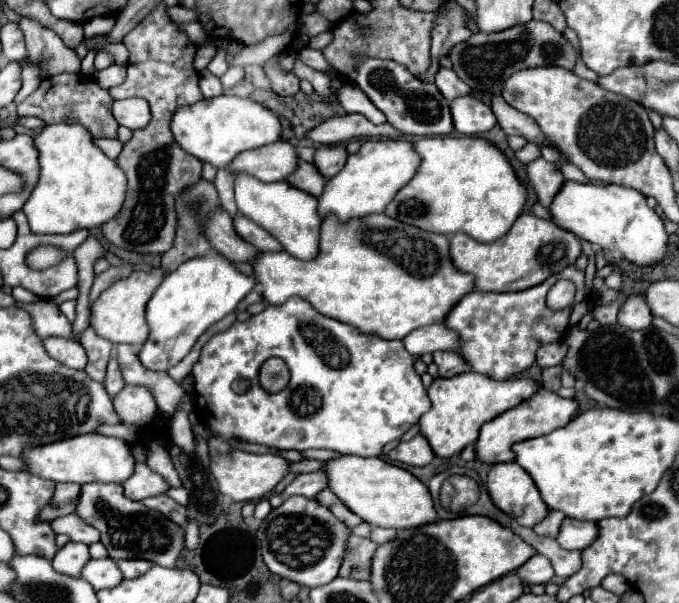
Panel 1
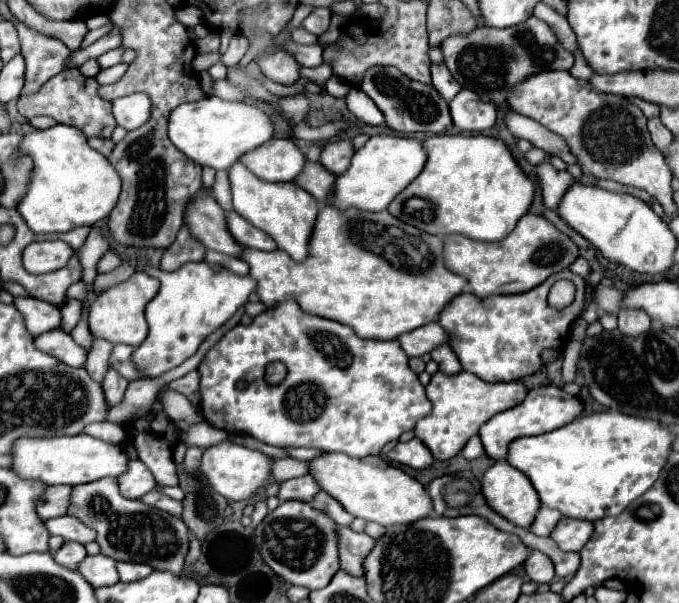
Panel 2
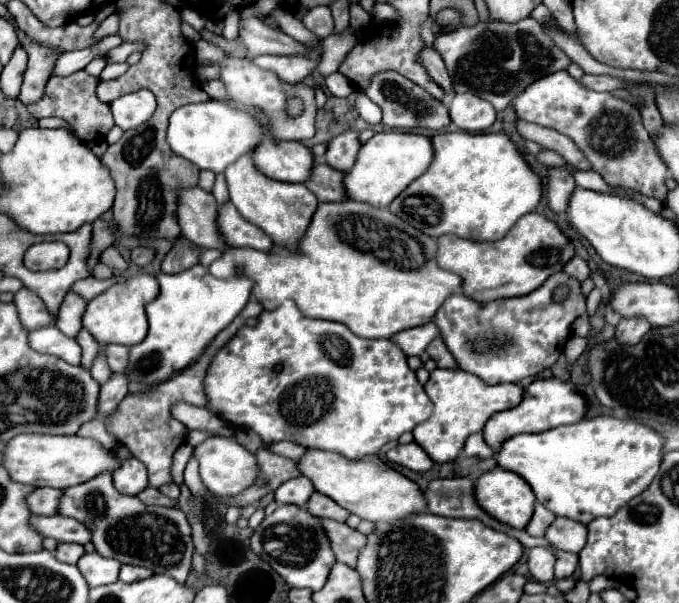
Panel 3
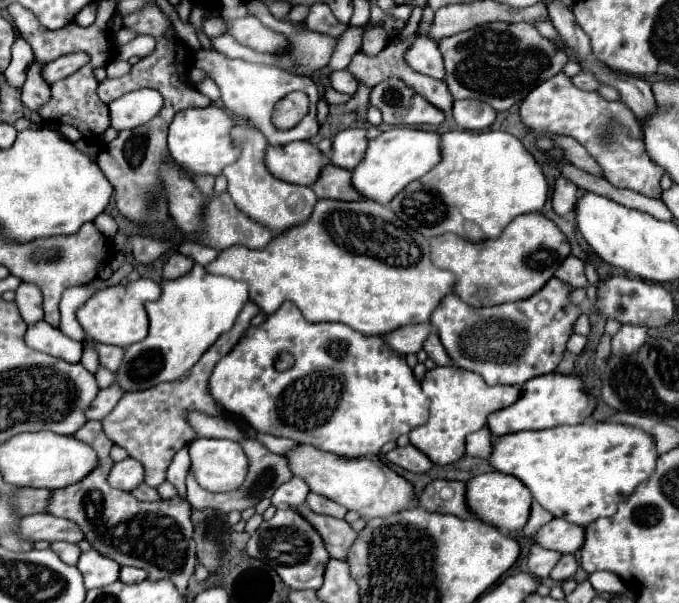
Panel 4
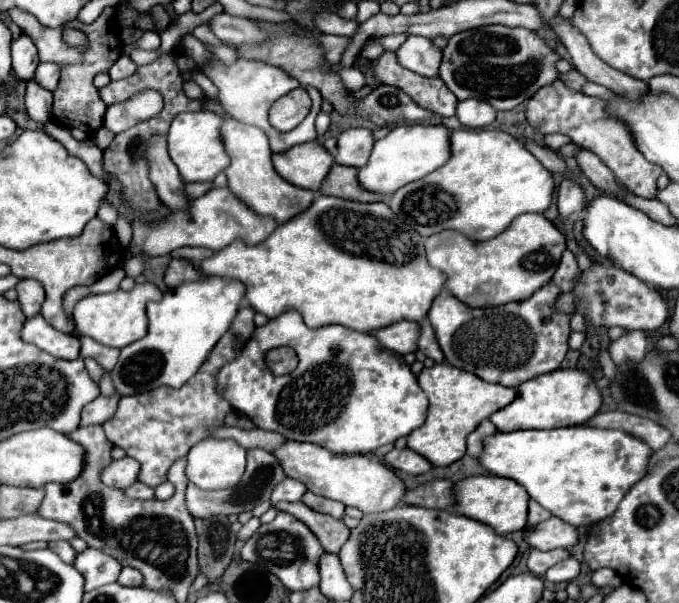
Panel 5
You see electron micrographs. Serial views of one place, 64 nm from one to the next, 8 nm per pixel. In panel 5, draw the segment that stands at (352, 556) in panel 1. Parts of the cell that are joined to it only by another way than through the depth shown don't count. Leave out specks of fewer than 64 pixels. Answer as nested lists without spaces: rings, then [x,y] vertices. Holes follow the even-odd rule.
[[[280,502],[280,504],[274,504],[274,508],[280,512],[288,512],[296,516],[300,522],[304,522],[314,532],[314,536],[320,540],[320,546],[326,552],[338,554],[342,544],[348,540],[350,530],[344,526],[342,520],[312,512],[312,508],[308,508],[302,502]]]

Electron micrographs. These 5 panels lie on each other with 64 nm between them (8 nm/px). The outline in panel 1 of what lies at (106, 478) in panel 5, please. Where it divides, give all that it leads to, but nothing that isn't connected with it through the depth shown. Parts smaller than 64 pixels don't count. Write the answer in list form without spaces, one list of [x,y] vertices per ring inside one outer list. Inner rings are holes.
[[[136,462],[134,474],[122,484],[122,488],[124,488],[126,498],[144,500],[150,496],[164,494],[170,486],[164,484],[164,480],[156,472],[152,472],[144,462]]]

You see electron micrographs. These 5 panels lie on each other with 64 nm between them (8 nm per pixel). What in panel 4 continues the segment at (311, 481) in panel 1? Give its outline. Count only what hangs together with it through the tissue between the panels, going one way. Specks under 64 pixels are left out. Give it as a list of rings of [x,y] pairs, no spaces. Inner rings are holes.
[[[292,478],[292,480],[288,480],[288,482],[284,482],[282,486],[276,488],[276,492],[272,496],[272,504],[274,506],[280,506],[280,504],[302,506],[308,492],[310,492],[310,488],[302,478]]]

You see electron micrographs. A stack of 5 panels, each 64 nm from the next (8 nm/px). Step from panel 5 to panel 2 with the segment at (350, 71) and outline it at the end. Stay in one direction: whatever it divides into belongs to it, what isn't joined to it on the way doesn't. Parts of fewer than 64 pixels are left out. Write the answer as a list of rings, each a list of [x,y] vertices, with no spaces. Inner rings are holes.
[[[332,76],[324,86],[324,90],[336,98],[344,98],[350,92],[350,88],[352,84],[348,84],[346,80],[340,80],[340,76]]]

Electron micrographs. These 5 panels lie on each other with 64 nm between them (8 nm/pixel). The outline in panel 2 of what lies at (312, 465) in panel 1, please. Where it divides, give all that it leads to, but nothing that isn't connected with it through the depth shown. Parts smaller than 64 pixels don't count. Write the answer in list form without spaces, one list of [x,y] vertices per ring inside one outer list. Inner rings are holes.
[[[274,458],[272,462],[272,476],[270,476],[270,484],[278,484],[290,478],[298,478],[308,474],[308,462],[300,462],[294,458]]]

